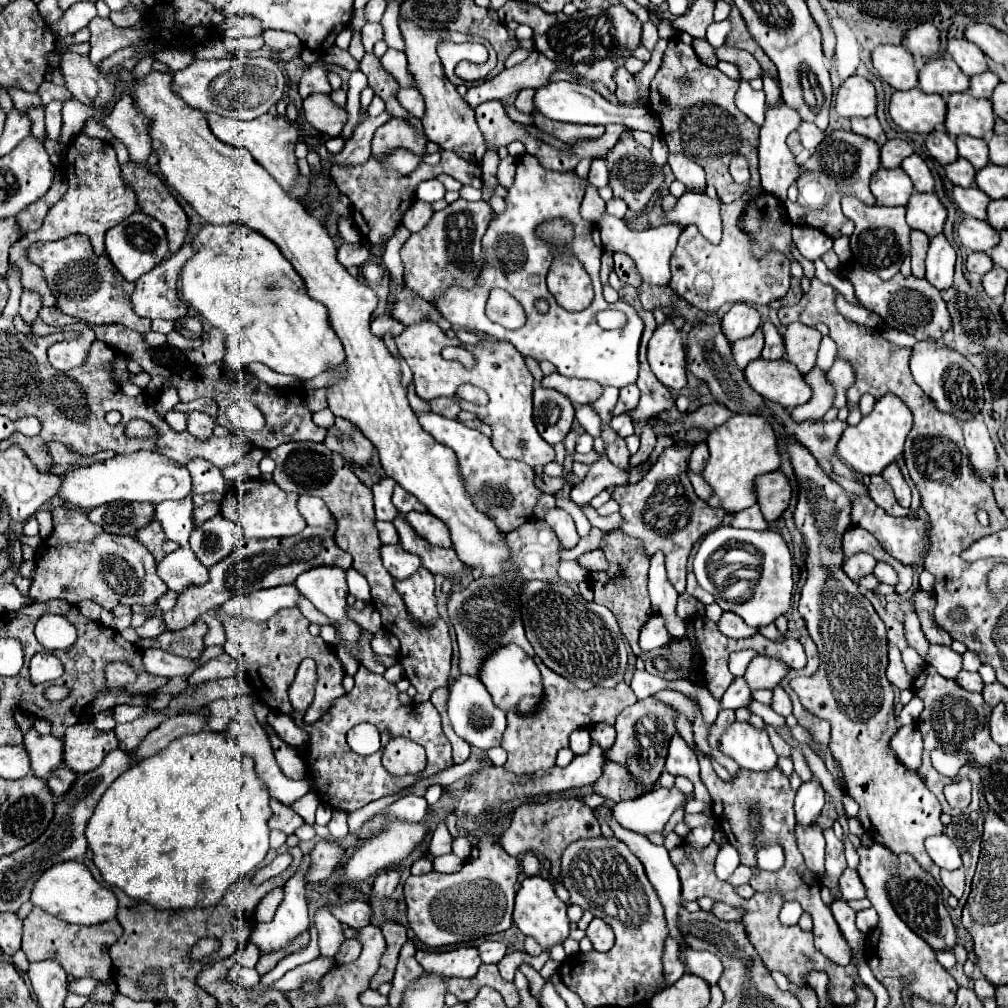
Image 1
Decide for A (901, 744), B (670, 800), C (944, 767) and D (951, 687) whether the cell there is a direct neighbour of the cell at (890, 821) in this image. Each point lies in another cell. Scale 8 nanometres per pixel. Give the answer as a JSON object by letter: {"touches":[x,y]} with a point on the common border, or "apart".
{"A":{"touches":[897,756]},"B":"apart","C":"apart","D":{"touches":[930,790]}}

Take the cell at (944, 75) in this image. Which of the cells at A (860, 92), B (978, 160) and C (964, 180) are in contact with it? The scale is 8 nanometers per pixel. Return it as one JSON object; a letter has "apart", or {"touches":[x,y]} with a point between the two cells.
{"A":"apart","B":"apart","C":"apart"}

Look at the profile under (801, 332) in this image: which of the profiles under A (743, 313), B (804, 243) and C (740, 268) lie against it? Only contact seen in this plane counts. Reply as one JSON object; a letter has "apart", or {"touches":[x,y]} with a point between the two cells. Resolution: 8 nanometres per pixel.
{"A":"apart","B":"apart","C":"apart"}

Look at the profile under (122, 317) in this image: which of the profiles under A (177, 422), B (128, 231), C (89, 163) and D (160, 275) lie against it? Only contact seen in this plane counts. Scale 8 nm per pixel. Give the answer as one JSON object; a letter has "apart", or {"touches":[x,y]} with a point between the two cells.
{"A":"apart","B":{"touches":[117,270]},"C":{"touches":[55,240]},"D":{"touches":[133,308]}}

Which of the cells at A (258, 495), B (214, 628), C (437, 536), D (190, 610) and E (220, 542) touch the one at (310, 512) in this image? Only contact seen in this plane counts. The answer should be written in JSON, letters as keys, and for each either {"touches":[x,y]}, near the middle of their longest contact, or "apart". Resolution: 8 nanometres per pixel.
{"A":{"touches":[299,511]},"B":"apart","C":"apart","D":{"touches":[319,525]},"E":"apart"}

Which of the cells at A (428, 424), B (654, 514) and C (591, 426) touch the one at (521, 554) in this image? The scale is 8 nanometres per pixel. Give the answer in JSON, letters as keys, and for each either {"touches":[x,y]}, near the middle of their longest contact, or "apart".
{"A":{"touches":[519,526]},"B":"apart","C":"apart"}

